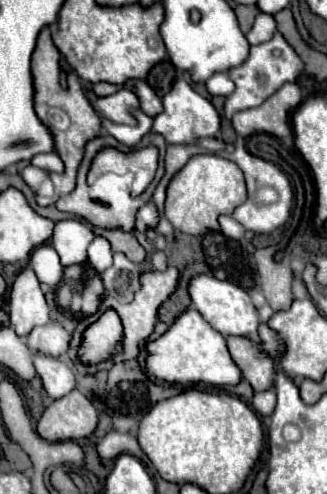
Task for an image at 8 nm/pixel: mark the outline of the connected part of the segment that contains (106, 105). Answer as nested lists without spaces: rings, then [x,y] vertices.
[[[123,88],[117,94],[111,94],[111,96],[105,96],[105,98],[97,98],[93,92],[89,92],[87,96],[91,98],[95,110],[101,112],[105,118],[109,118],[117,124],[135,124],[129,110],[139,108],[139,100],[131,90]]]

